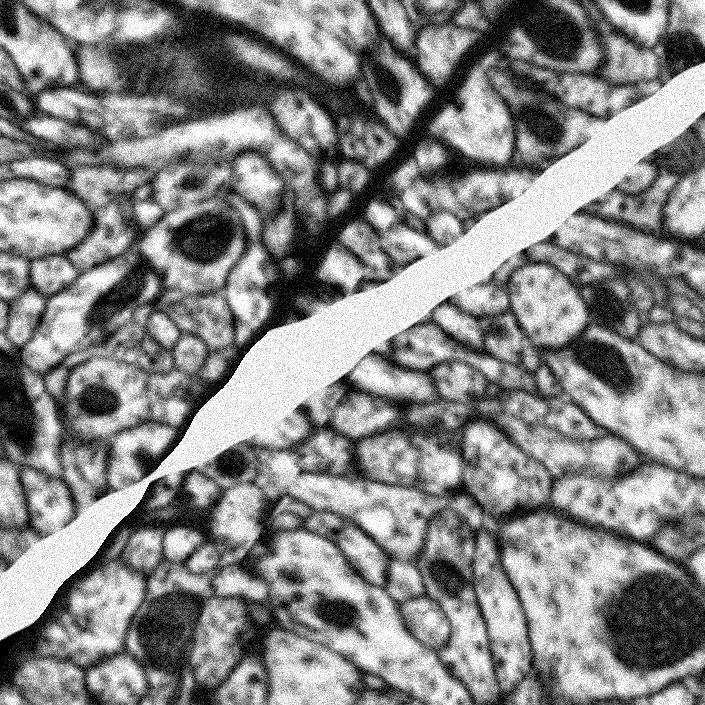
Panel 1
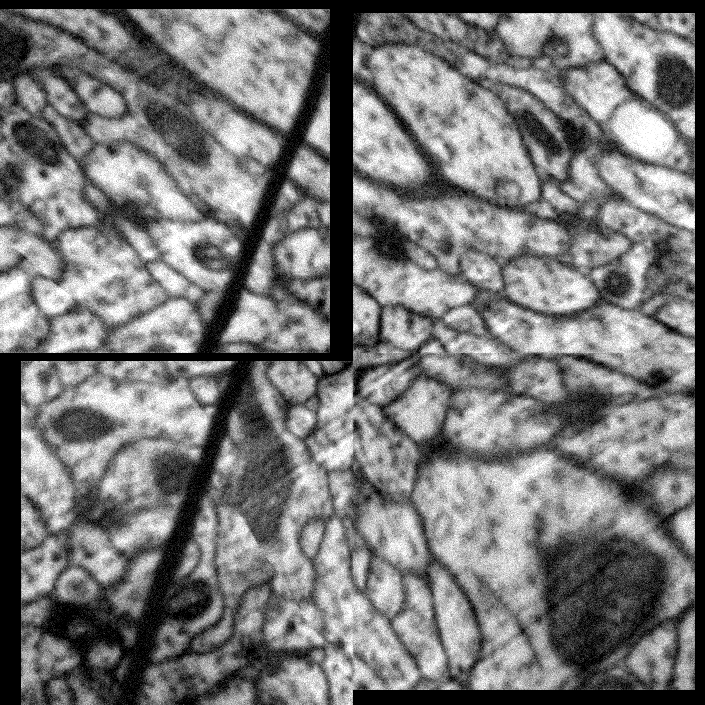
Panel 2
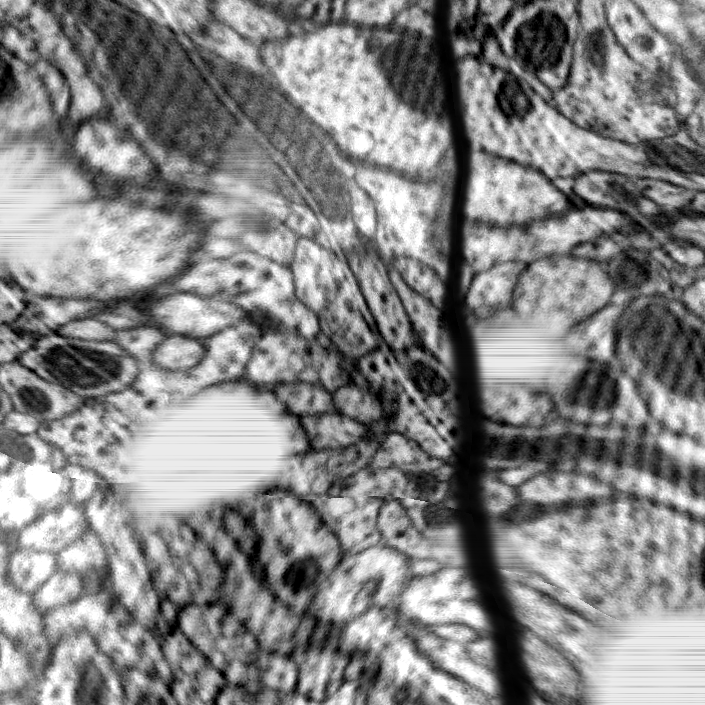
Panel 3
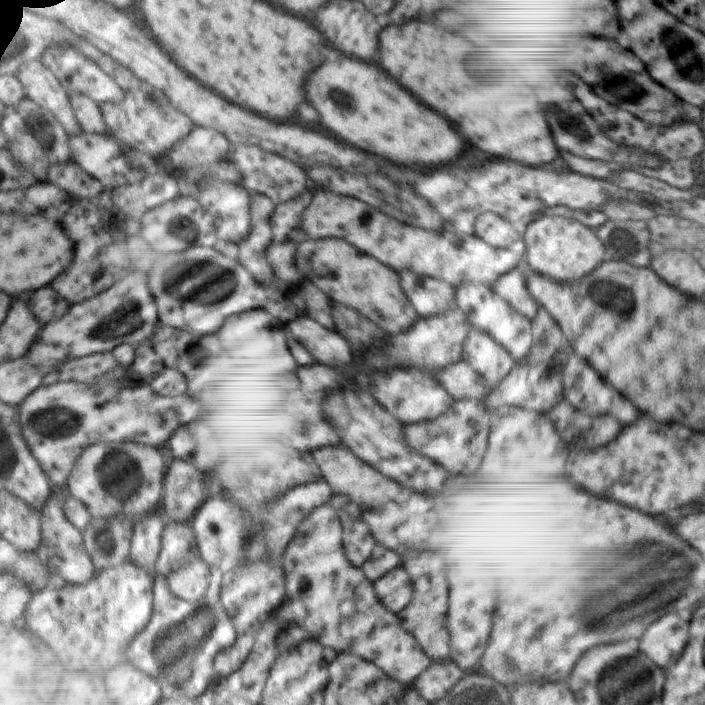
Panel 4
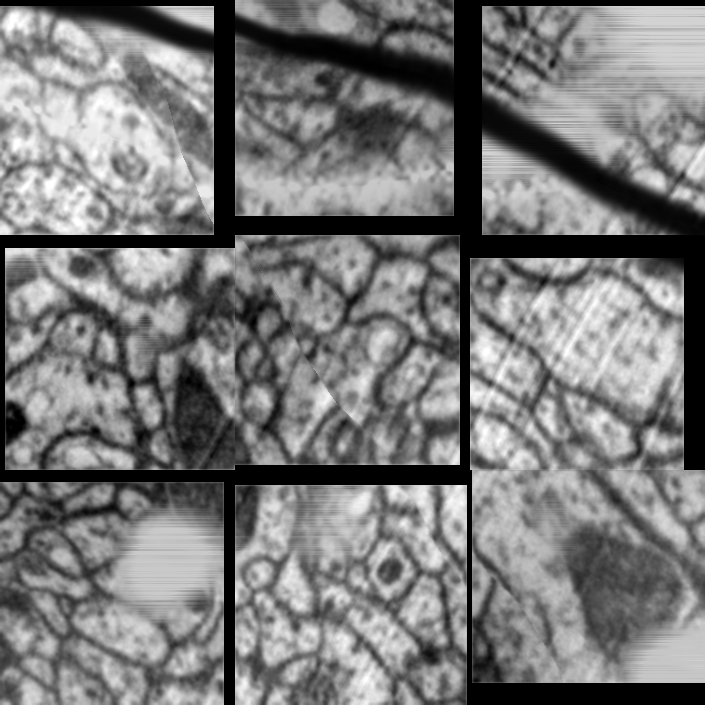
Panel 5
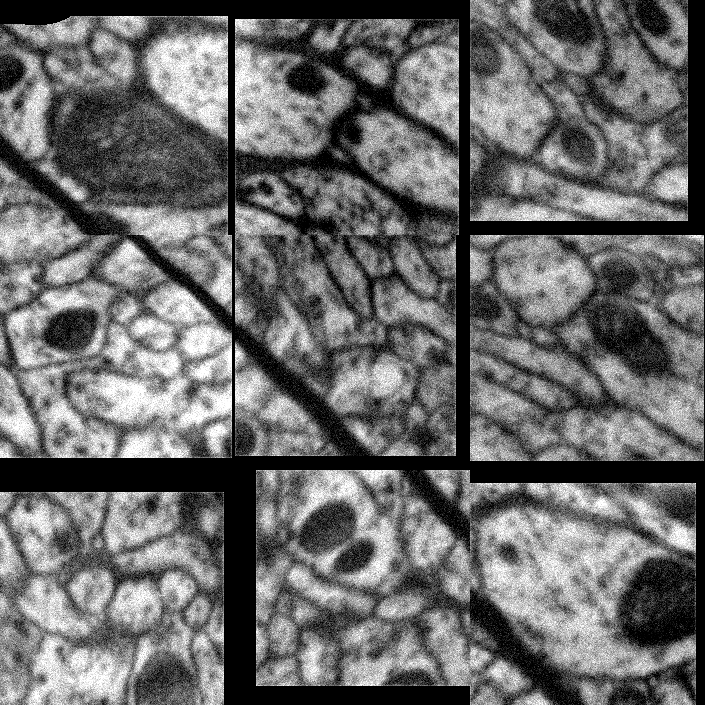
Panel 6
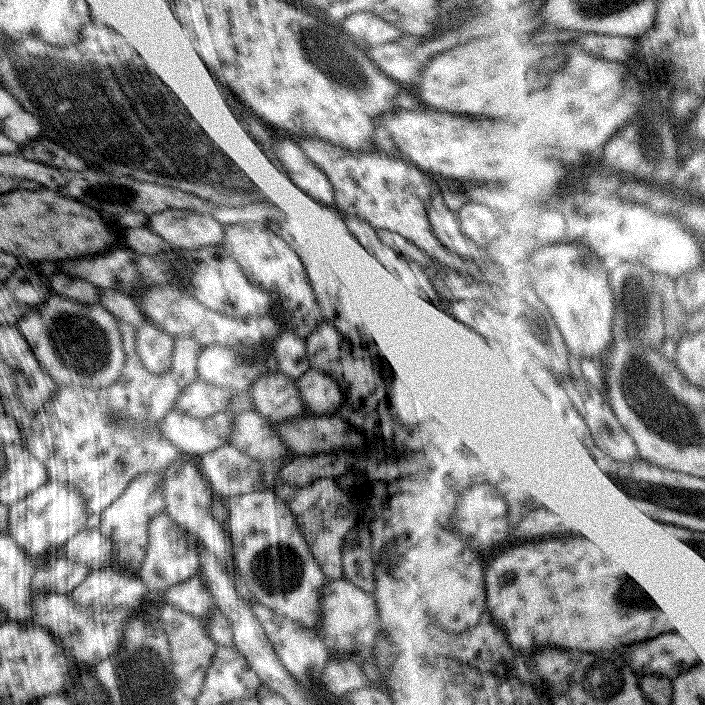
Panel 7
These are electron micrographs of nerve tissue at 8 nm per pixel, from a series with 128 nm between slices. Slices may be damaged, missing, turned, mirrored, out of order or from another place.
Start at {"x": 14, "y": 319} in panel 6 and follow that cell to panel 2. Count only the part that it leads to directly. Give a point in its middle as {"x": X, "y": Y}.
{"x": 166, "y": 344}

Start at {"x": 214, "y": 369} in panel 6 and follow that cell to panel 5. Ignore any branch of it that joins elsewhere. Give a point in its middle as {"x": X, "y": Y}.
{"x": 258, "y": 401}

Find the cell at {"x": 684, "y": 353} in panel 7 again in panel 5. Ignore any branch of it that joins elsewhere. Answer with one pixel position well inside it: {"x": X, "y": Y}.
{"x": 669, "y": 280}

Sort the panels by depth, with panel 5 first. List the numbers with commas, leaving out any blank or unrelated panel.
5, 2, 4, 1, 6, 7, 3

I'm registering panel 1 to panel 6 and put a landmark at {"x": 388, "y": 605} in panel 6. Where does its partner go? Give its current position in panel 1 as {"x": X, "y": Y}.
{"x": 387, "y": 684}

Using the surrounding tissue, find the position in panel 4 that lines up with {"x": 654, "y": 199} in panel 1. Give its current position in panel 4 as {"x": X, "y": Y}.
{"x": 673, "y": 172}

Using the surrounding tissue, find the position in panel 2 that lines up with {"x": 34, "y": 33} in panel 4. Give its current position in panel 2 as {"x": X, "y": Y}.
{"x": 16, "y": 39}

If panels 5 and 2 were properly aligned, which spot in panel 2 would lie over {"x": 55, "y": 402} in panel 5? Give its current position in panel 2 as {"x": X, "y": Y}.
{"x": 122, "y": 410}

